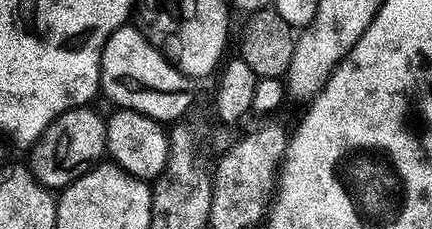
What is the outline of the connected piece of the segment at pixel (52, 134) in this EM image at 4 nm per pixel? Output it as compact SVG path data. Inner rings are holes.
M79 106L59 115L39 136L39 140L28 151L28 165L44 186L57 192L70 186L79 176L92 170L106 157L107 126L106 119L100 118L89 106Z

